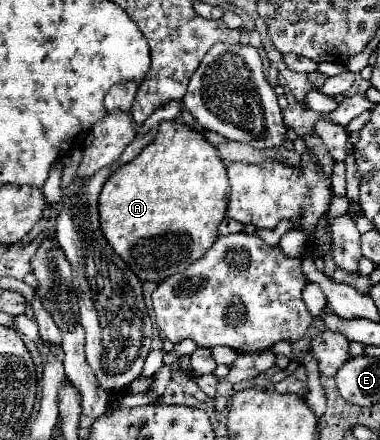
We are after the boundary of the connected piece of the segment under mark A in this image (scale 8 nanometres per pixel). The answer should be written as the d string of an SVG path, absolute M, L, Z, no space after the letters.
M164 121L158 127L156 139L130 163L118 167L104 183L98 199L100 229L108 245L126 261L138 279L158 283L182 273L216 241L218 225L226 217L228 193L230 183L216 147L210 145L200 131L188 125L180 121Z

